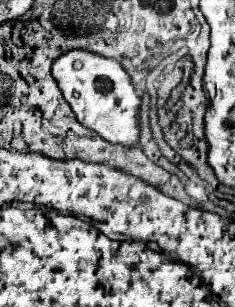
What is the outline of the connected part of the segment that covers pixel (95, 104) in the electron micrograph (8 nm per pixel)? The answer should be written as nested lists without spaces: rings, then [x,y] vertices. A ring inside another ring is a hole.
[[[72,50],[54,62],[52,76],[56,78],[80,124],[94,130],[112,144],[132,148],[140,142],[140,96],[136,94],[132,80],[120,62],[84,50]]]

